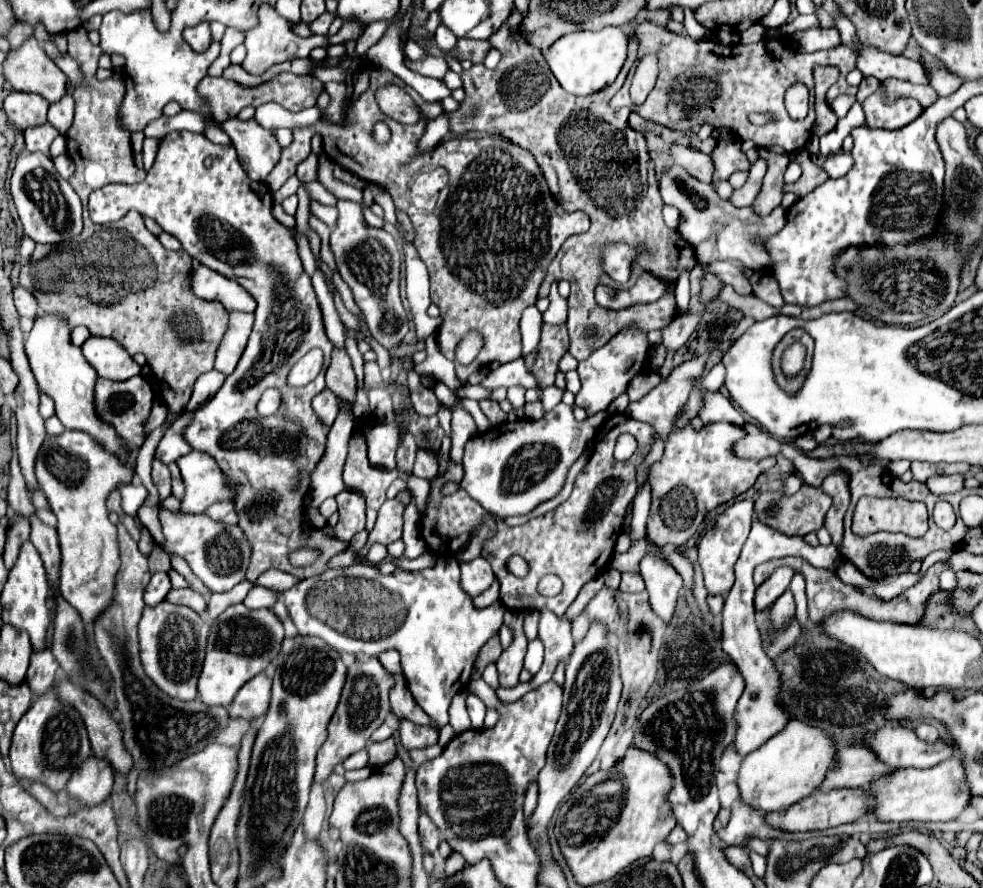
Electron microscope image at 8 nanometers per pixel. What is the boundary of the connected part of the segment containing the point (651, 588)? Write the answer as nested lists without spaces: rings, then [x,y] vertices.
[[[650,554],[642,558],[640,570],[646,582],[646,590],[650,594],[652,610],[668,624],[680,596],[682,576],[666,560],[660,560]]]

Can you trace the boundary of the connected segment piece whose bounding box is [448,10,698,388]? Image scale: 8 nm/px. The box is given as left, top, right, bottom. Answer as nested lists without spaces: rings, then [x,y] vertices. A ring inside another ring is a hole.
[[[512,10],[512,18],[508,18],[508,22],[504,22],[504,26],[500,26],[500,30],[496,30],[496,34],[488,38],[490,44],[486,40],[458,40],[454,48],[458,52],[458,60],[466,58],[478,64],[484,60],[490,46],[500,50],[502,60],[494,70],[488,70],[484,66],[462,70],[460,78],[466,96],[464,102],[460,102],[456,114],[448,112],[448,122],[450,132],[456,136],[466,134],[468,130],[478,130],[486,134],[498,132],[506,140],[530,150],[560,206],[566,212],[584,210],[590,216],[590,230],[580,236],[570,236],[562,244],[538,292],[538,298],[548,296],[550,286],[556,280],[568,280],[572,286],[572,292],[568,296],[568,328],[564,324],[542,324],[540,352],[534,362],[532,374],[542,388],[548,388],[554,384],[558,362],[568,352],[568,344],[570,354],[576,360],[586,360],[596,348],[604,346],[624,326],[636,324],[644,332],[666,328],[676,316],[674,286],[680,274],[684,270],[692,270],[698,260],[694,248],[690,246],[688,250],[688,244],[678,236],[678,230],[668,228],[662,220],[664,202],[658,192],[656,172],[648,156],[644,136],[628,126],[630,110],[612,110],[608,104],[610,98],[624,84],[624,78],[636,60],[636,38],[632,38],[628,44],[628,58],[614,84],[592,96],[570,96],[562,90],[562,86],[550,72],[542,52],[524,42],[524,38],[520,36],[520,20],[522,14],[518,10]],[[606,242],[646,244],[648,252],[642,254],[642,258],[634,264],[634,274],[656,274],[656,278],[670,286],[668,294],[646,306],[630,306],[630,310],[606,310],[598,306],[594,300],[594,288],[600,284],[602,272],[598,272],[600,268],[596,266],[596,258]],[[590,326],[596,326],[598,332],[592,336],[592,340],[584,340],[584,332]]]

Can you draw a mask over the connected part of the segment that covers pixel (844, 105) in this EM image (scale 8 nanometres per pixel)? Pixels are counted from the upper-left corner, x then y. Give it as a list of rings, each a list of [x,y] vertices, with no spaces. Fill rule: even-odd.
[[[843,94],[838,96],[834,102],[832,102],[832,110],[836,116],[846,116],[850,106],[856,101],[856,96]]]

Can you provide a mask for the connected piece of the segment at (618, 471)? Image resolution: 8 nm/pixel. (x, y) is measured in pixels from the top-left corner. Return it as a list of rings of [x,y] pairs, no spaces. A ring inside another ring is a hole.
[[[610,414],[604,420],[604,426],[600,426],[600,430],[596,432],[592,458],[578,474],[574,482],[574,490],[566,502],[562,502],[552,512],[516,528],[508,528],[500,518],[492,516],[496,522],[496,534],[494,538],[482,542],[482,558],[490,562],[496,578],[500,580],[500,588],[502,588],[500,600],[506,608],[510,610],[548,608],[562,618],[566,608],[578,596],[580,588],[608,566],[618,532],[622,532],[622,520],[626,508],[636,496],[636,466],[644,460],[644,456],[648,454],[654,442],[652,432],[654,428],[650,424],[628,418],[628,414],[614,414],[614,416]],[[624,432],[636,438],[638,450],[626,462],[616,462],[612,456],[614,442]],[[514,554],[520,554],[530,566],[524,578],[516,578],[506,568],[506,560]],[[546,574],[556,574],[564,582],[562,592],[554,598],[544,598],[536,590],[538,580]]]

